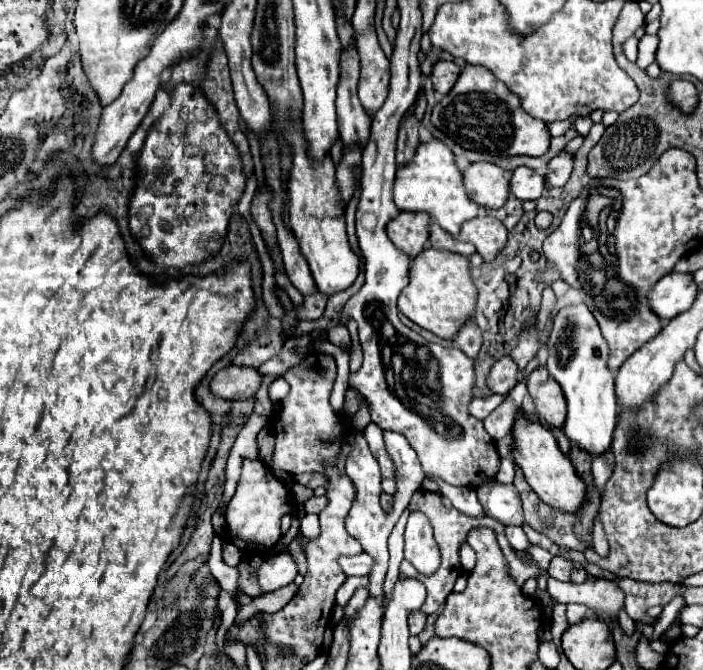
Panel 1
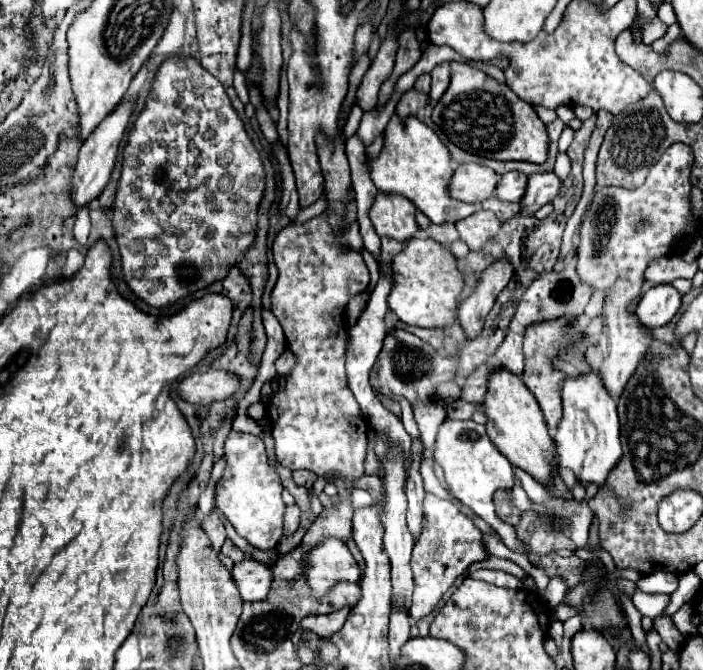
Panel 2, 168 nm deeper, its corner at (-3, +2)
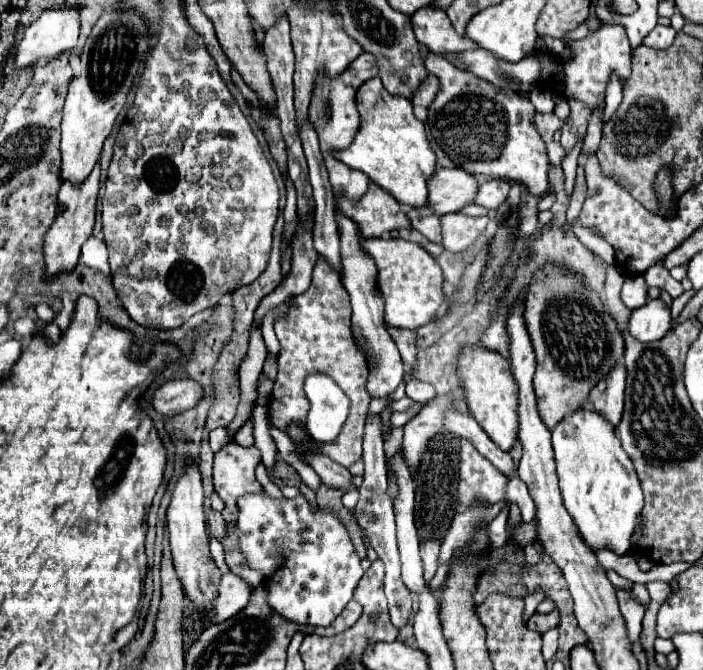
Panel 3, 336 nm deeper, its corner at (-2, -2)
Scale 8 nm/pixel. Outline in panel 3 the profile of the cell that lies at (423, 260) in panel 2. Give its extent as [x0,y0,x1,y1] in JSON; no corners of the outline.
[362,239,444,329]

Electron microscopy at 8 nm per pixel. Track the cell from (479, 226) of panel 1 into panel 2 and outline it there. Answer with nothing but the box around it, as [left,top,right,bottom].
[455,209,501,251]

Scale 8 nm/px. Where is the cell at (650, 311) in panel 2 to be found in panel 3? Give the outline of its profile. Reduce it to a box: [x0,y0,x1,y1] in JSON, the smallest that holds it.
[628,299,670,343]

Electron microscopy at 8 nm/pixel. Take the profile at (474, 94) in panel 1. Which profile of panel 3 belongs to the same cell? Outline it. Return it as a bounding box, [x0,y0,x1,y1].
[424,53,550,197]

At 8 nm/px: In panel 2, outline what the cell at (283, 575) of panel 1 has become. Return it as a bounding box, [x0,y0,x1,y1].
[233,559,273,601]

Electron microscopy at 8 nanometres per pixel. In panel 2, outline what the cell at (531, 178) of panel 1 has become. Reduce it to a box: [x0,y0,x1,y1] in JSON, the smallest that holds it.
[497,171,527,203]

